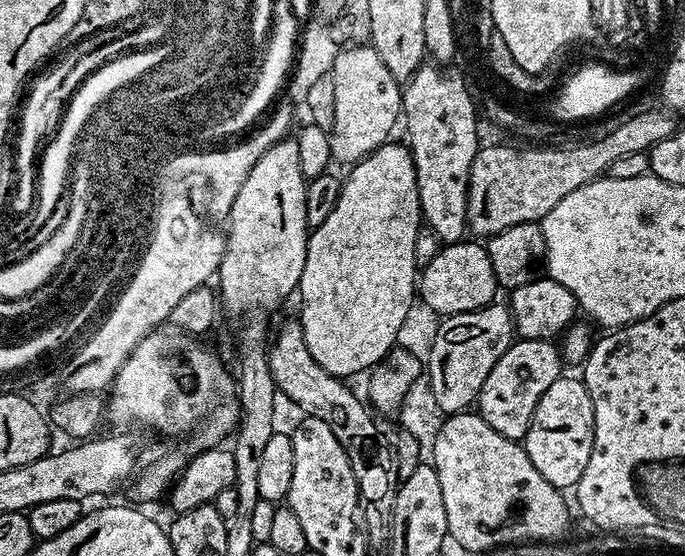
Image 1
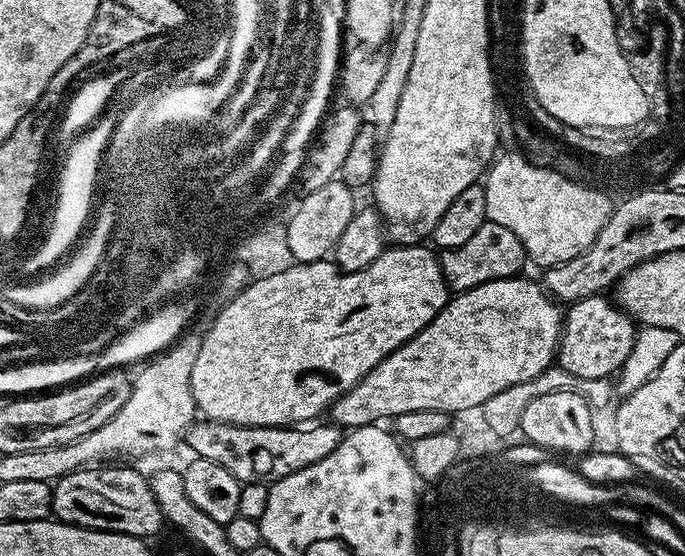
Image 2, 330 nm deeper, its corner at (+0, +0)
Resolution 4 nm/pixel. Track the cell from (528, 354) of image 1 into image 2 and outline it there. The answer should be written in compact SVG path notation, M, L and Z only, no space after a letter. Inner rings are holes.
M607 295L587 296L567 305L562 316L562 327L560 329L560 343L556 345L556 360L560 367L578 379L609 379L615 377L620 367L626 362L626 354L632 352L638 331L637 325L631 316L620 311Z

